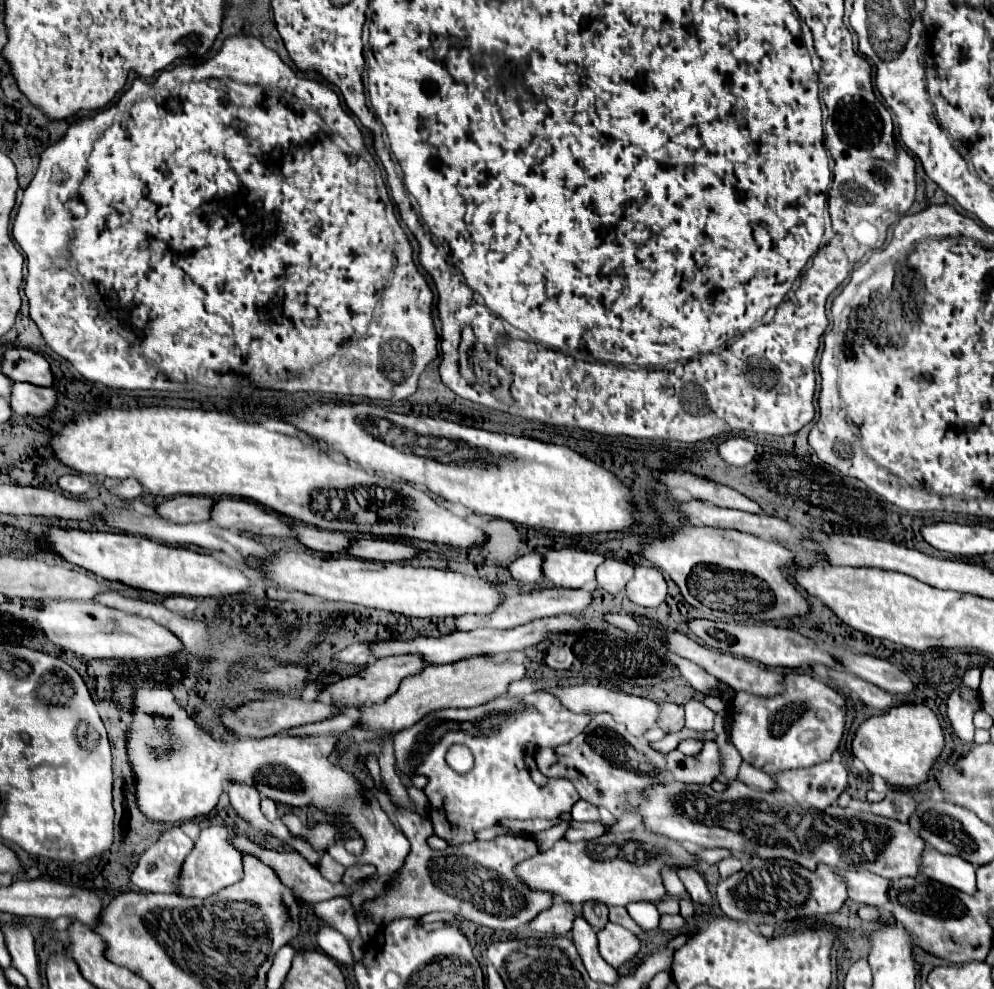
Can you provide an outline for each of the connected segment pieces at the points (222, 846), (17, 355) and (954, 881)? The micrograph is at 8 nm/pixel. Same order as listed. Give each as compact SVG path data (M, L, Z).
M211 826L201 832L191 854L187 856L179 876L179 890L181 890L181 896L205 898L205 896L217 894L219 890L223 890L223 886L231 886L241 878L243 878L241 852L235 850L231 844L221 842L221 826Z
M9 348L1 356L1 372L13 382L51 386L53 374L49 362L29 348Z
M925 848L921 854L921 874L967 894L977 890L975 866L965 862L961 856L943 854L935 848Z

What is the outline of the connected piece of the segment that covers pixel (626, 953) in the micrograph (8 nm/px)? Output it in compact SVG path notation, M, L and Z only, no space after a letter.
M609 922L603 930L597 932L597 938L599 938L599 952L603 960L609 962L609 966L613 966L615 970L631 962L641 950L639 938L629 930L621 928L619 924Z

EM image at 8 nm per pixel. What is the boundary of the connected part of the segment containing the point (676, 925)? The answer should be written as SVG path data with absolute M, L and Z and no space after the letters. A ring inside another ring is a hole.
M661 916L661 930L681 930L685 926L685 920L681 916Z

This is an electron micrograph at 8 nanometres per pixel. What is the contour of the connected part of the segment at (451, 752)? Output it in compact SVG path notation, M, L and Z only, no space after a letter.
M453 744L449 750L447 750L447 756L445 756L447 764L459 772L459 774L465 774L473 768L473 754L463 746L463 744Z

